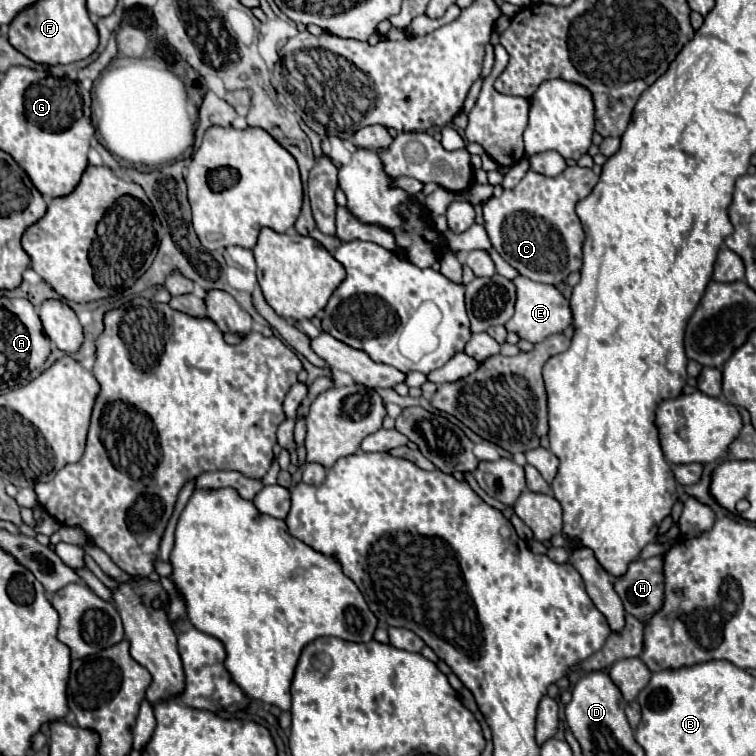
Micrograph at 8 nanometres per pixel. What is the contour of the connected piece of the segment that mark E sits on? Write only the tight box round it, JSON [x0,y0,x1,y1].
[505,276,571,342]

